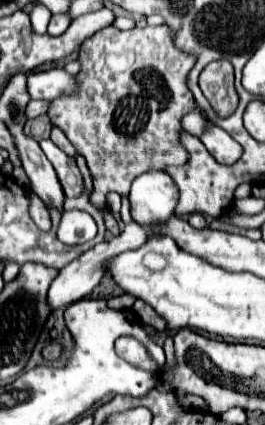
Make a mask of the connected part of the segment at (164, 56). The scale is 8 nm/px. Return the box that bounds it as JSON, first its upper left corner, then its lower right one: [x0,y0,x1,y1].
[48,26,196,236]

